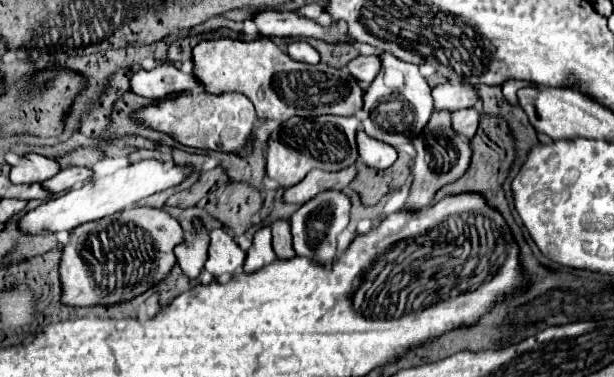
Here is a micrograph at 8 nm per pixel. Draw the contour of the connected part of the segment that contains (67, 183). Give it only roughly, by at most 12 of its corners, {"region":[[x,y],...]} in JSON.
{"region":[[71,166],[45,180],[43,188],[61,194],[93,178],[91,168]]}

